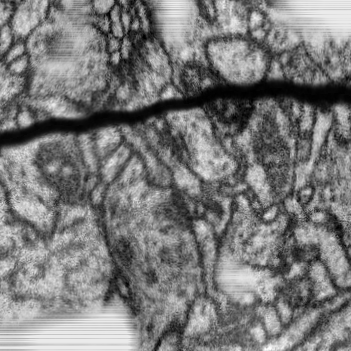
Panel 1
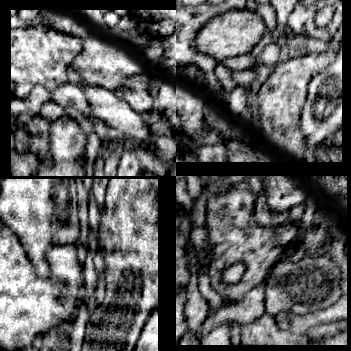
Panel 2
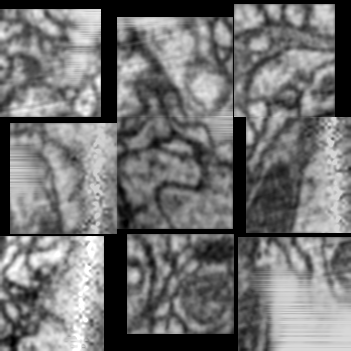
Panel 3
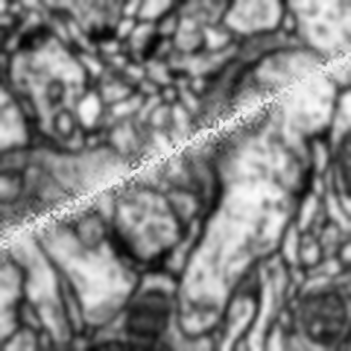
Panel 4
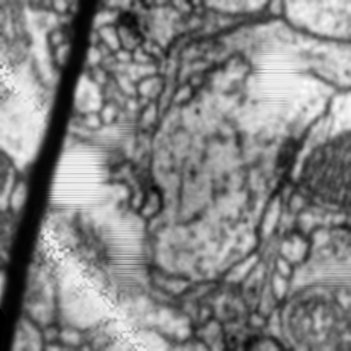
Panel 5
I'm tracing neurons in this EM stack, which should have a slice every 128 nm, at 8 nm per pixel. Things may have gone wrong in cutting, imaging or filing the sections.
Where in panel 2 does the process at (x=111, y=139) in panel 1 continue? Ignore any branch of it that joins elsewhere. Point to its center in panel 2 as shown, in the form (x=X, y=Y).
(x=111, y=165)

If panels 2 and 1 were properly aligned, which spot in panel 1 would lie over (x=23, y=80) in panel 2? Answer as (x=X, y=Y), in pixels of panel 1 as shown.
(x=2, y=123)

